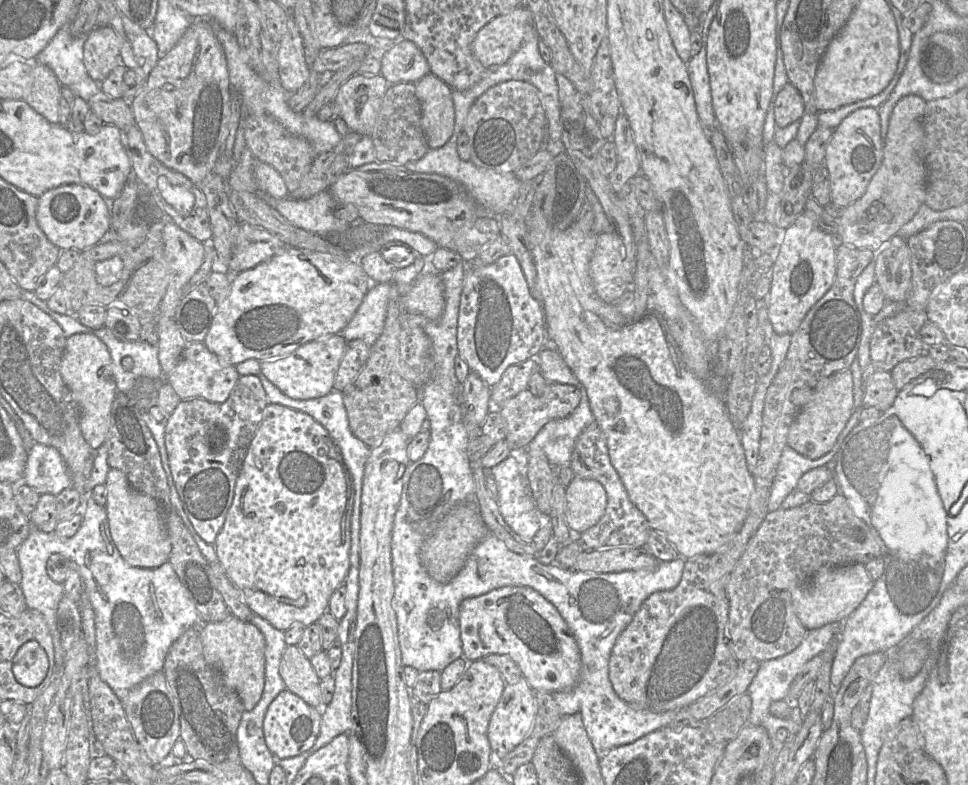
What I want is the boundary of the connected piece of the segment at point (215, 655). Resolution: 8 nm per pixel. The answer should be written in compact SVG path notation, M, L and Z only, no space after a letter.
M233 615L221 622L202 624L200 631L203 655L218 673L225 685L237 692L245 711L251 711L259 702L264 689L265 639L258 628Z

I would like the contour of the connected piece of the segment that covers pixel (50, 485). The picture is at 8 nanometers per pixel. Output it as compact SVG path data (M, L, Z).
M33 443L29 447L23 482L40 494L57 496L63 490L71 487L72 479L62 456L56 448Z

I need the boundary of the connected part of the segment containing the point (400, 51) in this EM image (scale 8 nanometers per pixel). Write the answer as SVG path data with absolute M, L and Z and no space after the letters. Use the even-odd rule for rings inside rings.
M401 38L393 47L380 53L380 74L389 85L416 83L430 73L428 62L421 50L411 41Z

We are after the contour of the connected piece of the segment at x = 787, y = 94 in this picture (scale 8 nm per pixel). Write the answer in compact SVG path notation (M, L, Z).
M791 83L786 84L775 100L775 124L785 128L805 114L805 106L800 92Z

